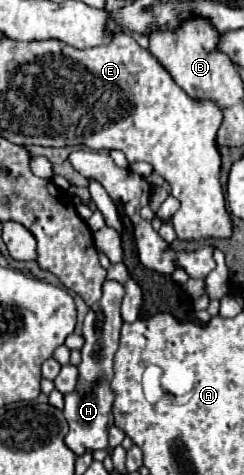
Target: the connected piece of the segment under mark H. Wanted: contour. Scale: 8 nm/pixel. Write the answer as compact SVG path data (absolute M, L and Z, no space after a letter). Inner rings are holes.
M104 281L102 285L102 299L94 303L84 319L84 347L82 347L82 363L78 385L72 393L68 393L66 405L64 405L64 417L70 425L70 431L66 435L66 445L76 455L84 455L88 449L106 449L108 447L108 427L110 427L110 409L114 401L114 393L110 389L112 379L112 359L118 349L118 331L122 327L120 317L120 303L124 297L124 287L118 281Z

